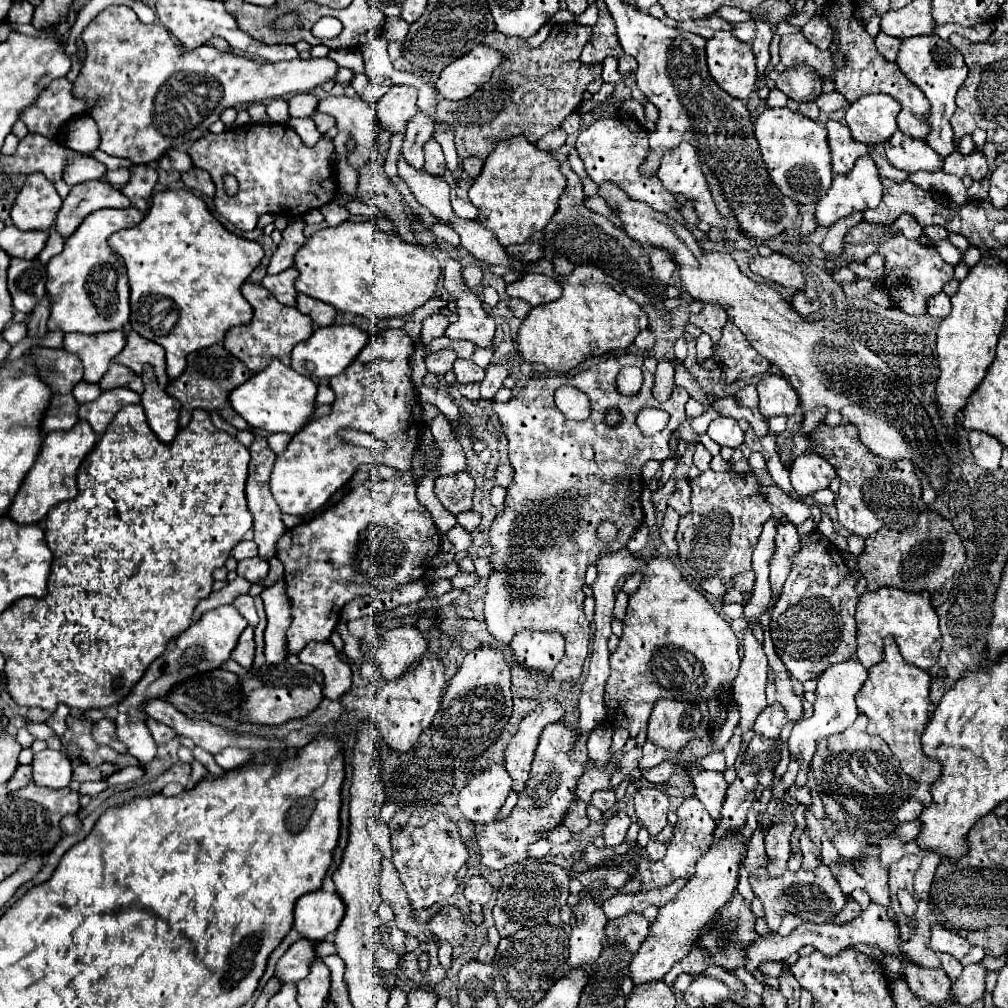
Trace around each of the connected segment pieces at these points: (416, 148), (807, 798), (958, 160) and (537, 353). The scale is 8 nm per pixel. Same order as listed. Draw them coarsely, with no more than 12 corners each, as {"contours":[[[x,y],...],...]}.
{"contours":[[[422,112],[410,120],[402,156],[412,168],[424,170],[422,148],[434,124]],[[791,786],[787,794],[800,803],[811,805],[808,786]],[[958,150],[946,158],[948,174],[986,178],[986,158],[962,156]],[[600,268],[560,276],[514,358],[566,374],[626,350],[646,312]]]}

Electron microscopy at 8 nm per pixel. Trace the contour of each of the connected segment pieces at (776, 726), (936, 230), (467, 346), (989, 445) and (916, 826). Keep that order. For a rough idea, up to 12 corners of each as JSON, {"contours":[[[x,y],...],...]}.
{"contours":[[[778,704],[766,708],[754,732],[778,738],[786,724],[786,714]],[[924,226],[932,242],[940,242],[950,236],[942,226]],[[456,340],[456,354],[470,360],[474,354],[474,344]],[[972,430],[970,450],[980,468],[1000,468],[1004,446],[994,436]],[[919,820],[899,822],[894,837],[905,843],[918,837]]]}

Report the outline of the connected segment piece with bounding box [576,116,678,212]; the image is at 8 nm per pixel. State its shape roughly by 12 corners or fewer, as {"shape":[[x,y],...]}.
{"shape":[[622,116],[594,120],[576,140],[586,174],[614,182],[658,212],[678,208],[638,168],[648,132]]}

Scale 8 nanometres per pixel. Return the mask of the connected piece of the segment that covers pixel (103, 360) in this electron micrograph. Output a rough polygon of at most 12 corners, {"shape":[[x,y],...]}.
{"shape":[[126,330],[98,336],[66,334],[64,350],[98,382],[124,348]]}

